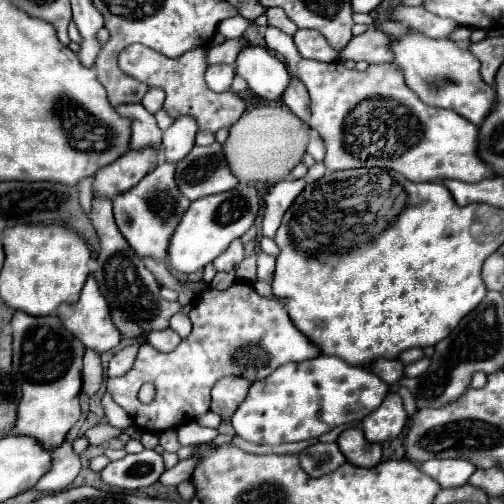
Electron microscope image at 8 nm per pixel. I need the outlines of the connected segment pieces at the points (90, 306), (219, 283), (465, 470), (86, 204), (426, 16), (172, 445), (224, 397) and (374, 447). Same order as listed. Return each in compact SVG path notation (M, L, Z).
M94 275L88 277L82 295L74 305L64 303L58 307L58 317L64 321L64 327L76 333L88 349L96 349L98 353L116 347L122 339Z
M235 270L229 272L217 272L210 286L224 290L227 289L235 280Z
M430 459L420 465L422 473L436 479L442 489L466 485L476 467L464 459Z
M88 177L84 181L80 181L80 203L82 203L82 209L86 213L90 213L90 201L92 201L92 179L94 177Z
M396 7L392 11L394 21L400 21L404 25L408 25L410 29L416 29L428 37L448 37L454 29L458 29L460 25L452 19L444 19L438 17L430 11L426 11L424 7Z
M164 431L160 433L160 445L170 451L170 453L176 453L180 449L180 443L176 439L176 431Z
M226 377L218 381L212 389L210 411L220 415L222 419L230 419L234 411L240 407L240 403L244 401L244 397L248 395L248 387L250 383L244 381L242 377Z
M348 427L340 437L338 437L340 451L344 453L346 461L358 467L374 467L380 463L382 457L382 447L378 443L366 441L364 433L360 427Z

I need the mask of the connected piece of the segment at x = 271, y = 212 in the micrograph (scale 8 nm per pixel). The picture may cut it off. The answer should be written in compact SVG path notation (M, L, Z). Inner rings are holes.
M286 179L272 185L264 195L264 219L262 219L262 233L266 237L274 237L276 229L280 227L282 215L292 205L292 201L300 195L306 187L304 179Z

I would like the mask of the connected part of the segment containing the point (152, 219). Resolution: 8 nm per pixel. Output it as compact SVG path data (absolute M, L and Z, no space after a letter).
M164 161L130 191L114 197L114 219L124 239L132 245L132 249L140 257L146 255L164 261L164 253L168 249L168 237L172 235L172 229L176 229L180 217L188 207L190 201L180 193L174 181L174 163Z

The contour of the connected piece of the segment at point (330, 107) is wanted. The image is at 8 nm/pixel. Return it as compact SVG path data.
M268 27L266 29L267 48L275 54L282 55L286 59L288 73L300 79L308 95L312 99L312 119L308 125L312 129L318 129L320 137L326 143L326 157L324 165L328 171L338 169L354 169L354 167L382 167L382 169L394 169L402 173L410 181L442 181L442 179L458 179L466 183L476 183L488 177L494 177L492 169L486 169L484 161L476 157L476 125L466 121L454 111L446 111L440 107L430 107L412 93L412 89L406 87L404 77L400 77L400 69L392 69L392 65L368 65L366 71L348 69L342 63L322 63L304 59L293 37Z

